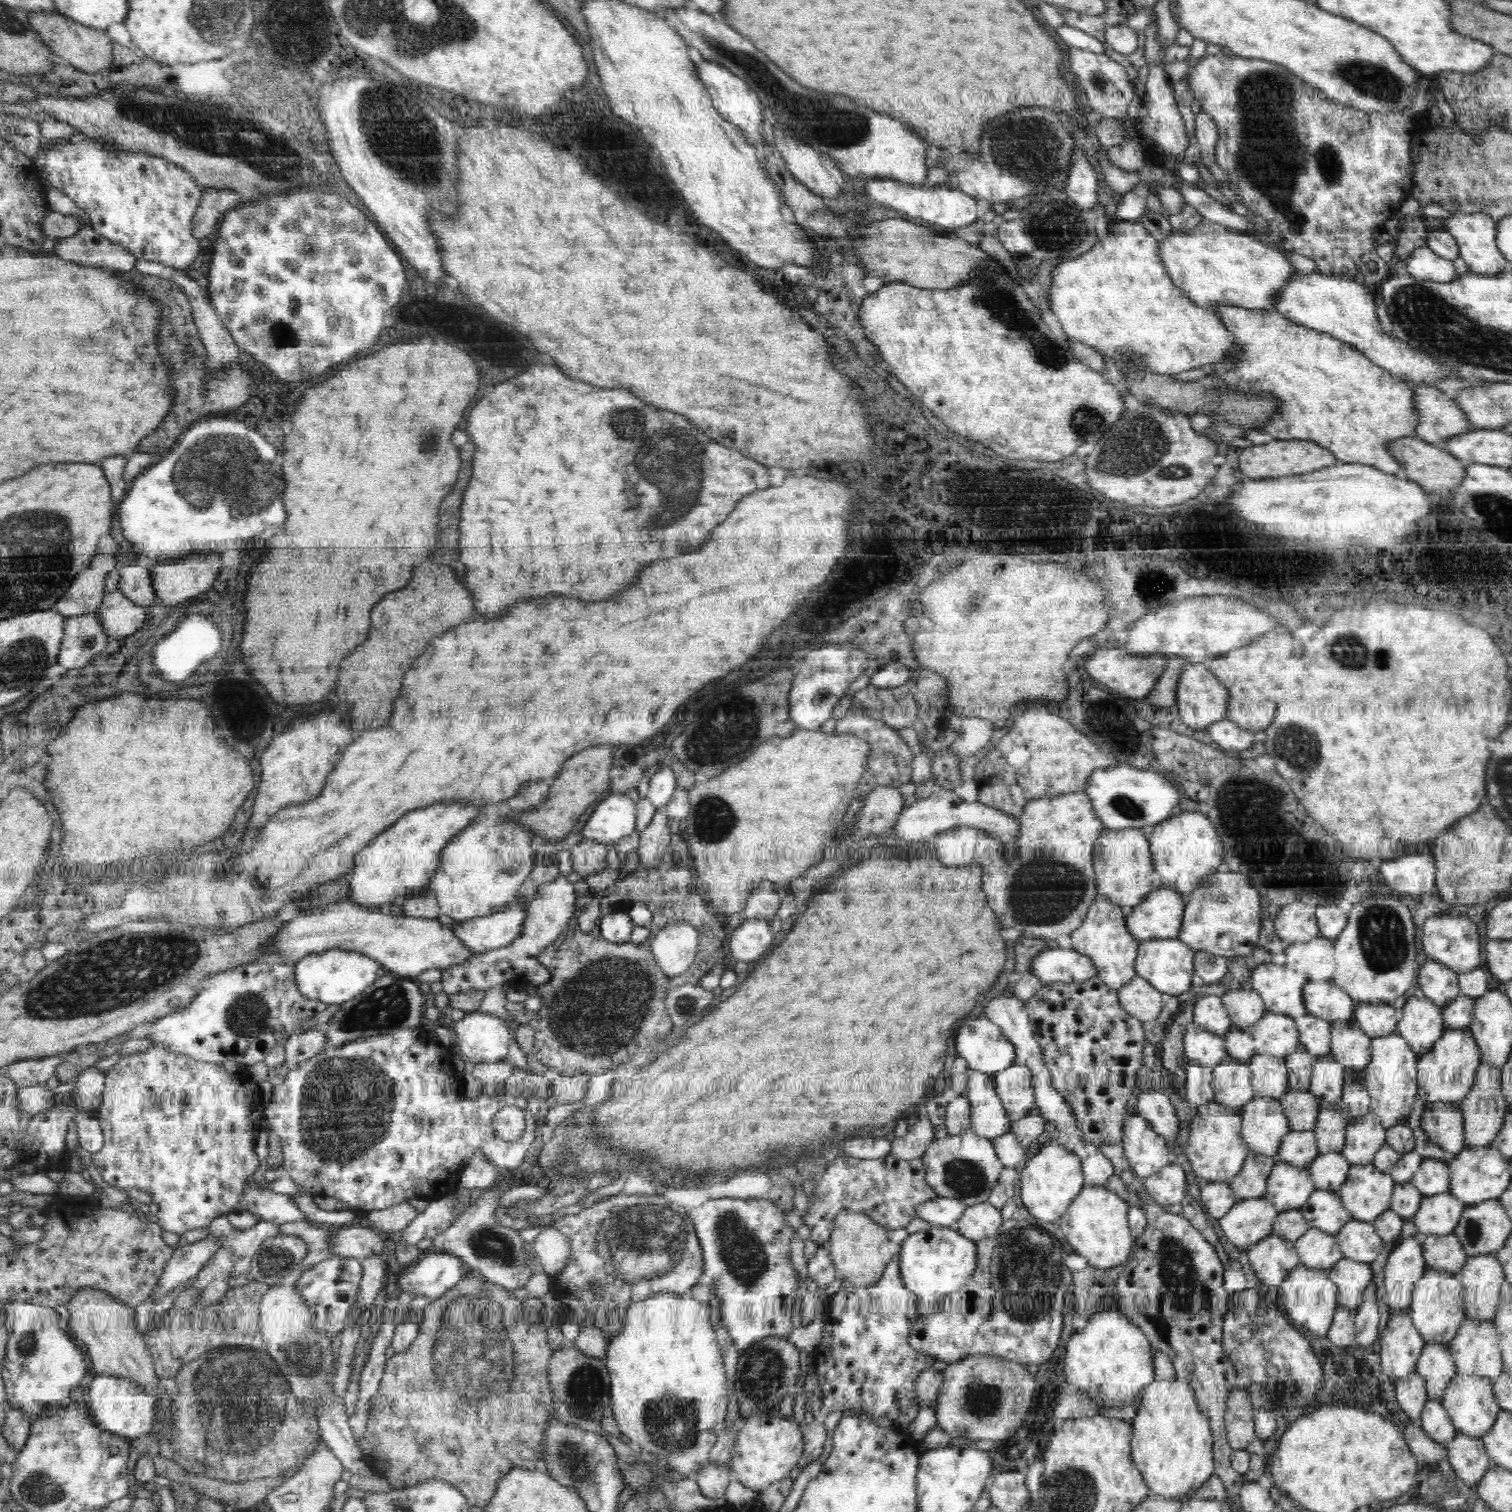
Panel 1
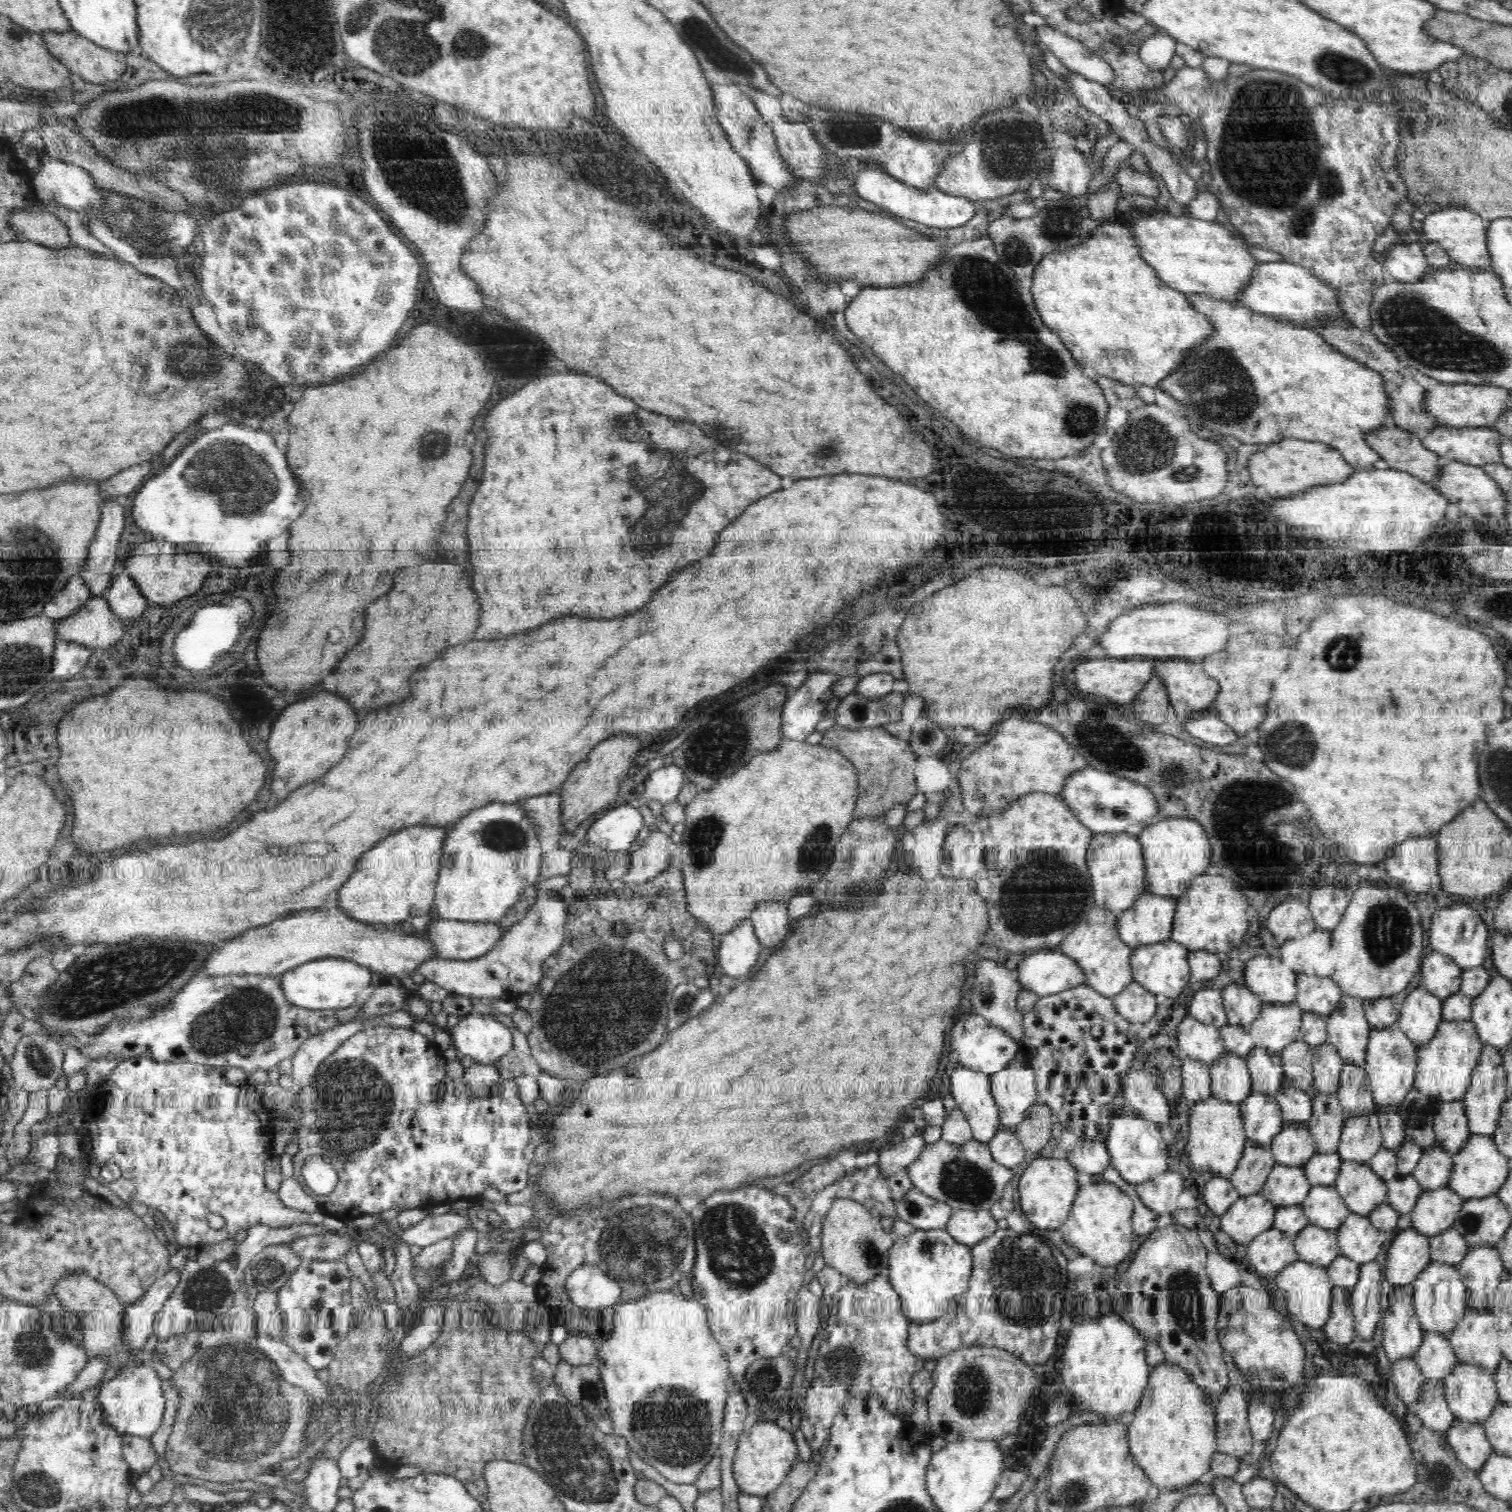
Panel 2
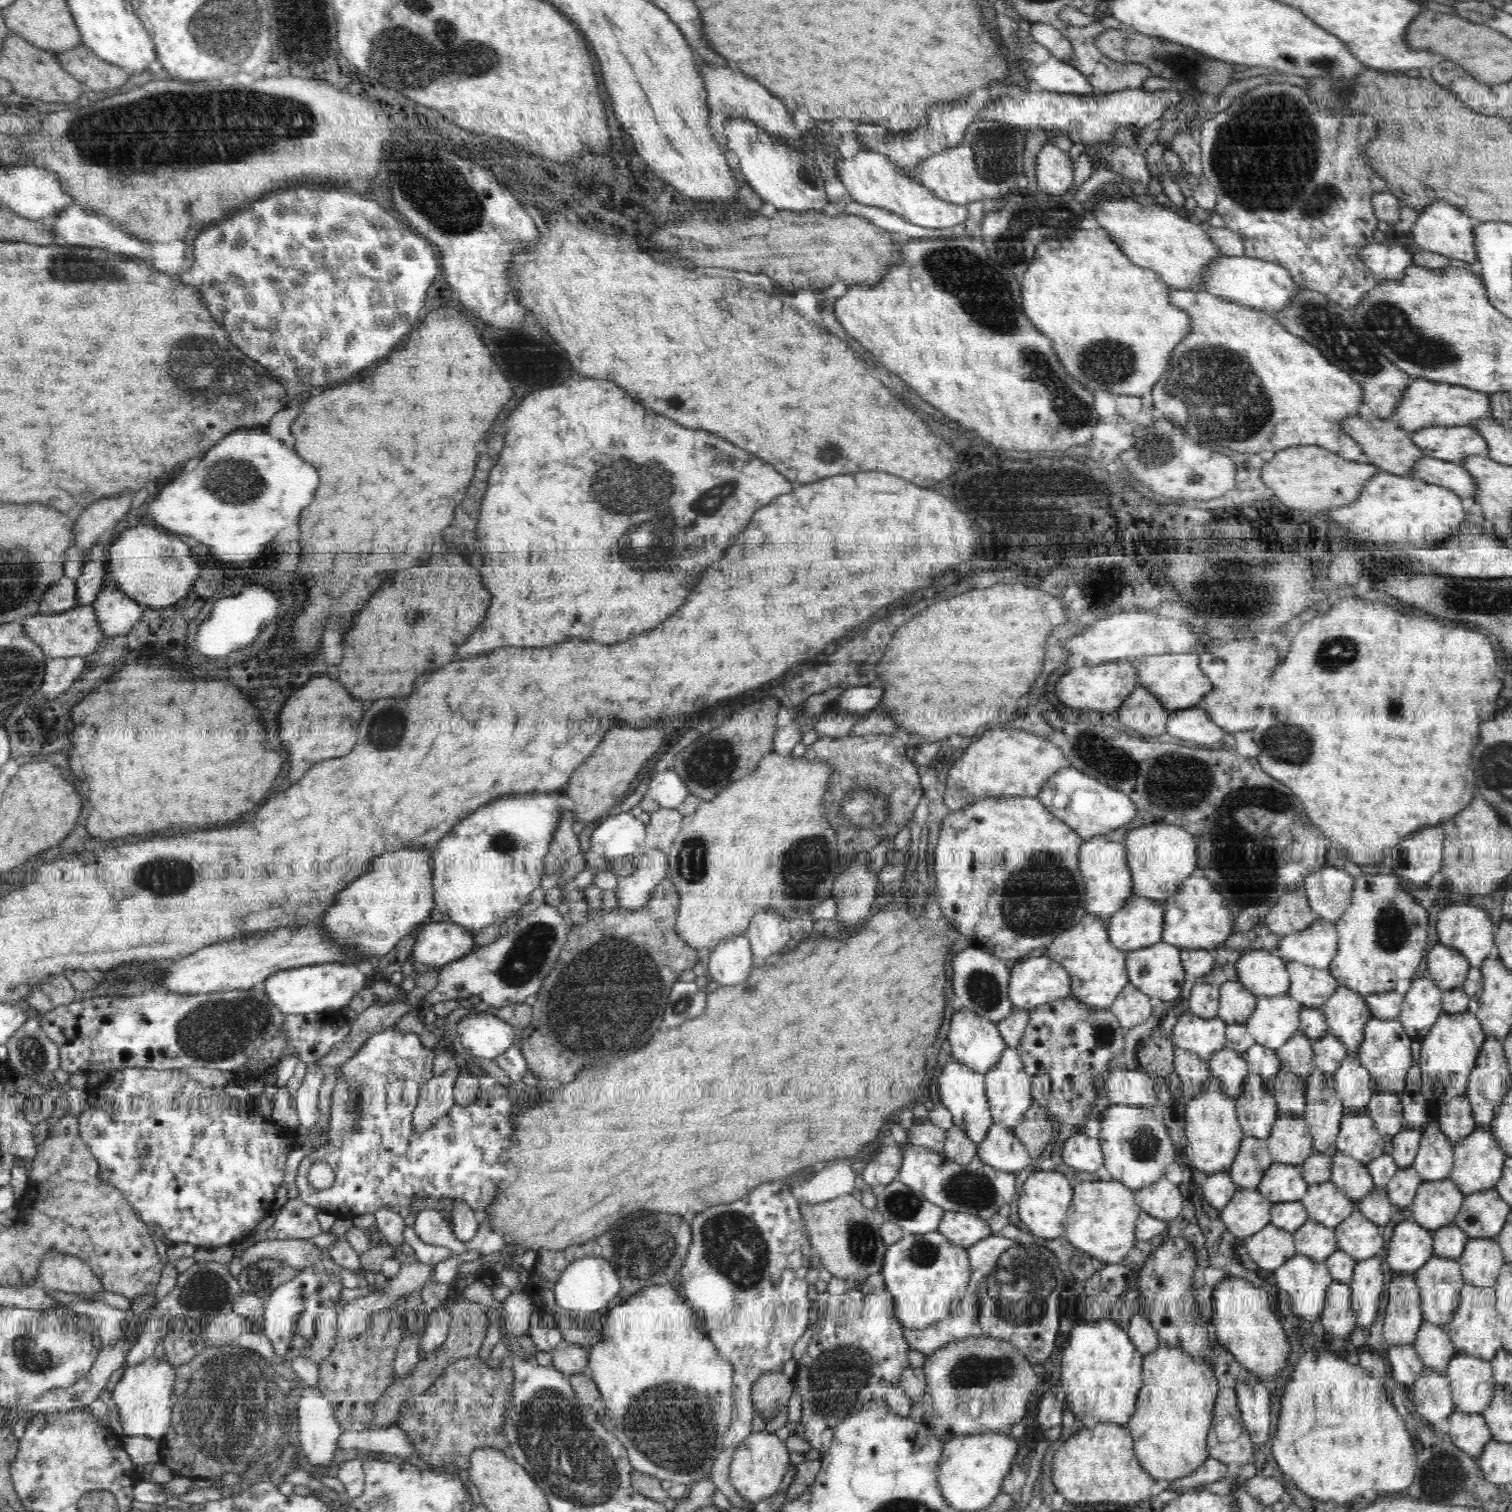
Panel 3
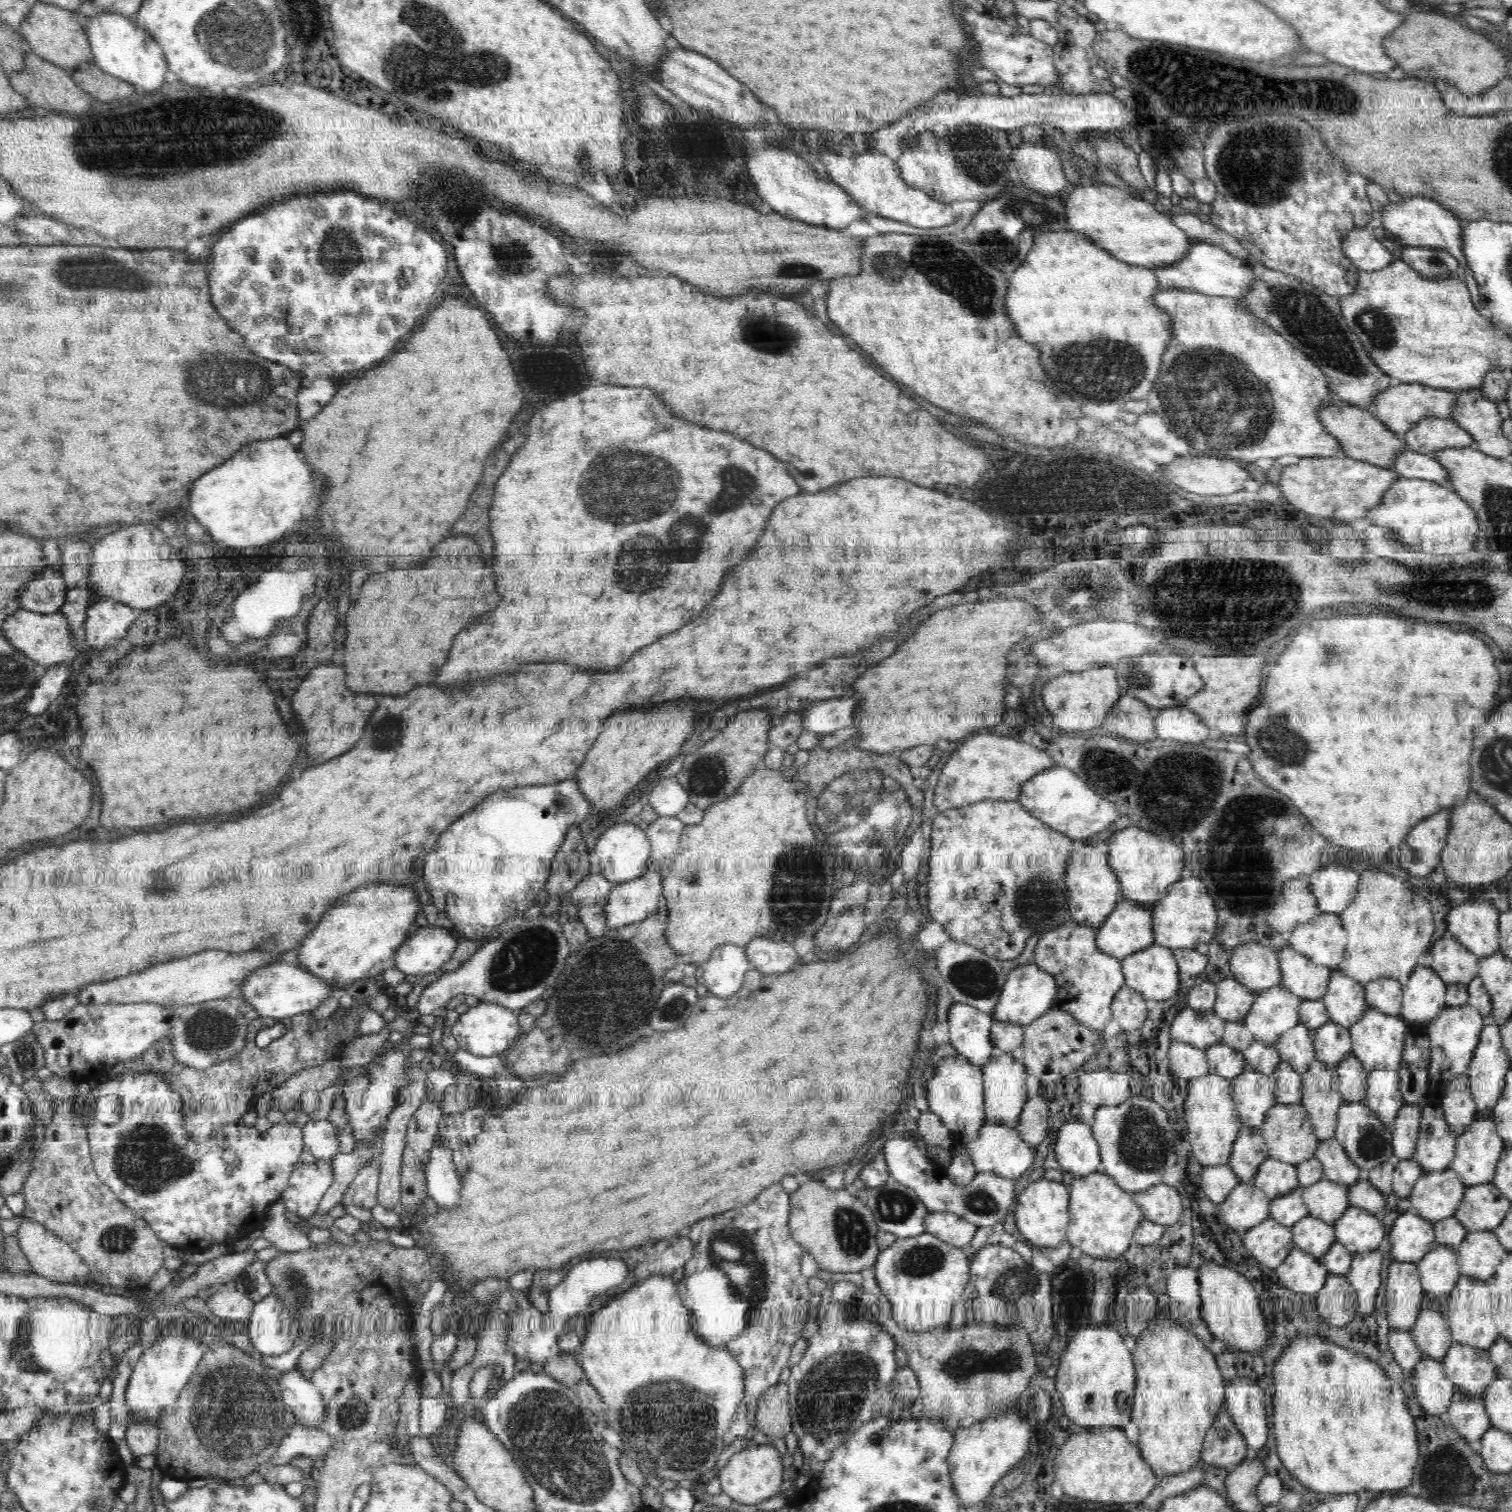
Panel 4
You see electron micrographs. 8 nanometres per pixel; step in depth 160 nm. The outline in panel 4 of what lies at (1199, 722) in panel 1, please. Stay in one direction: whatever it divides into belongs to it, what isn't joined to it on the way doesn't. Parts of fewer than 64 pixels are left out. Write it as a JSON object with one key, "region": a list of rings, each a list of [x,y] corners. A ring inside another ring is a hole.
{"region":[[[1144,654],[1116,662],[1114,668],[1118,672],[1121,696],[1137,698],[1152,709],[1183,707],[1186,700],[1205,687],[1205,681],[1200,678],[1196,668],[1192,666],[1190,656],[1186,654],[1168,654],[1168,656]]]}

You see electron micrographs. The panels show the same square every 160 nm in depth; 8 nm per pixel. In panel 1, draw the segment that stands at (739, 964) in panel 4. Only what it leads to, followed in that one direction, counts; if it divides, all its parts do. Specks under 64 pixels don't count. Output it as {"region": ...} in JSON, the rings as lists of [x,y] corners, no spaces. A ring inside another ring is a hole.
{"region":[[[741,918],[733,927],[730,942],[727,944],[732,960],[737,962],[752,962],[760,960],[760,956],[770,948],[772,936],[777,928],[763,918]]]}

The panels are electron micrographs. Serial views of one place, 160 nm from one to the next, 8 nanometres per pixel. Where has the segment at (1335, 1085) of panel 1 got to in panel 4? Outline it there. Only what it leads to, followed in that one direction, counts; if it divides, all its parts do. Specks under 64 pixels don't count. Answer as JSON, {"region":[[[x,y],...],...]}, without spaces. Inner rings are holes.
{"region":[[[1327,1022],[1312,1032],[1315,1059],[1335,1071],[1338,1064],[1352,1055],[1352,1040],[1346,1027]]]}

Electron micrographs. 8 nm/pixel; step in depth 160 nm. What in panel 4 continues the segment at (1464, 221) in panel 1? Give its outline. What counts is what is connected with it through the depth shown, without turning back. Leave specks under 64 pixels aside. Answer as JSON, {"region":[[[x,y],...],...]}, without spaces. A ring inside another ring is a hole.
{"region":[[[1416,197],[1410,199],[1403,199],[1400,203],[1388,203],[1382,210],[1382,212],[1375,212],[1378,223],[1382,223],[1382,228],[1388,230],[1390,234],[1396,236],[1396,241],[1401,242],[1405,246],[1415,247],[1430,247],[1437,250],[1442,250],[1450,253],[1458,259],[1461,266],[1467,266],[1465,253],[1462,250],[1464,246],[1463,229],[1465,228],[1464,222],[1456,218],[1450,209],[1444,210],[1444,206],[1440,206],[1435,200],[1430,200],[1424,197]]]}

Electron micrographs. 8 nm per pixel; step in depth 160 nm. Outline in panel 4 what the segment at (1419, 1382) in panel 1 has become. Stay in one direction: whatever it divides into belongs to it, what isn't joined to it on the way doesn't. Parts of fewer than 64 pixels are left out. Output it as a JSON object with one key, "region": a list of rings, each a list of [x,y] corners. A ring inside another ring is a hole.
{"region":[[[1391,1330],[1388,1336],[1390,1350],[1396,1362],[1402,1367],[1404,1376],[1410,1376],[1416,1364],[1423,1357],[1411,1331]]]}

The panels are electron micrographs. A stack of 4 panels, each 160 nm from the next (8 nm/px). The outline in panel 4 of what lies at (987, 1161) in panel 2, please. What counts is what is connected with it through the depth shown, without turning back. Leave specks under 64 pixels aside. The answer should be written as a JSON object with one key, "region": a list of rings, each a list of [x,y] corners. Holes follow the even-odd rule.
{"region":[[[897,1133],[883,1146],[884,1158],[890,1177],[916,1192],[926,1208],[934,1212],[953,1212],[978,1227],[988,1227],[1001,1222],[1014,1205],[1016,1188],[1009,1177],[996,1173],[978,1172],[970,1184],[957,1184],[951,1180],[947,1167],[938,1166],[926,1154],[927,1151],[916,1145],[909,1135]]]}

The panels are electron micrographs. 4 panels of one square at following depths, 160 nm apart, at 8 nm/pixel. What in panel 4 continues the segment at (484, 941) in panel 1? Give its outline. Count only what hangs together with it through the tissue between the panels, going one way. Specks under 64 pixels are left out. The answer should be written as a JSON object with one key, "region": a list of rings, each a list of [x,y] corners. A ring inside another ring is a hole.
{"region":[[[426,924],[402,943],[390,964],[405,975],[420,977],[437,971],[450,961],[457,945],[453,929]]]}

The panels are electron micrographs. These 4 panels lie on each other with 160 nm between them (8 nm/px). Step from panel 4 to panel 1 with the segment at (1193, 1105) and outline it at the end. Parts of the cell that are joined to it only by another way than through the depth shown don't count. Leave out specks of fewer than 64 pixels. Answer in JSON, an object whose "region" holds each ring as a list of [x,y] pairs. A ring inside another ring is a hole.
{"region":[[[1213,1101],[1198,1107],[1198,1114],[1191,1120],[1189,1127],[1186,1156],[1192,1170],[1205,1182],[1226,1183],[1233,1179],[1250,1155],[1250,1149],[1243,1137],[1240,1112]]]}

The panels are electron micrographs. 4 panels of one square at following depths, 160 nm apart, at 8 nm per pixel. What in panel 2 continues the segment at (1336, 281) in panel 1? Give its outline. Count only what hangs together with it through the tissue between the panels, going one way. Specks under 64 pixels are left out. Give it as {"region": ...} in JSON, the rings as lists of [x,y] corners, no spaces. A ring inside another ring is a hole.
{"region":[[[1286,261],[1260,263],[1254,272],[1252,284],[1244,290],[1240,298],[1234,298],[1235,303],[1246,305],[1254,312],[1281,318],[1298,326],[1326,328],[1328,322],[1343,322],[1352,326],[1352,321],[1345,316],[1340,307],[1338,291],[1334,285],[1302,266]]]}

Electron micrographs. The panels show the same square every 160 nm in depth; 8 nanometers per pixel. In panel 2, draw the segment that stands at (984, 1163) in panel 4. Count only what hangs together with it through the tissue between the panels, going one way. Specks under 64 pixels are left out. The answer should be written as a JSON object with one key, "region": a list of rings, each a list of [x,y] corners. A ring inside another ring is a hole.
{"region":[[[1000,1128],[988,1142],[993,1159],[1006,1168],[1017,1169],[1026,1151],[1012,1129]]]}

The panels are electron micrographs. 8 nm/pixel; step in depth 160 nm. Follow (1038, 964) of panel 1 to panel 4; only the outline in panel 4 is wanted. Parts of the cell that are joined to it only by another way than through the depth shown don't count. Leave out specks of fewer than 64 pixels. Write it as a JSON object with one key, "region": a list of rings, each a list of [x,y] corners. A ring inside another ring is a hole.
{"region":[[[1038,964],[1020,965],[1007,974],[999,1001],[990,1015],[994,1021],[1025,1027],[1053,1006],[1058,991],[1059,985],[1052,973],[1046,972]]]}

